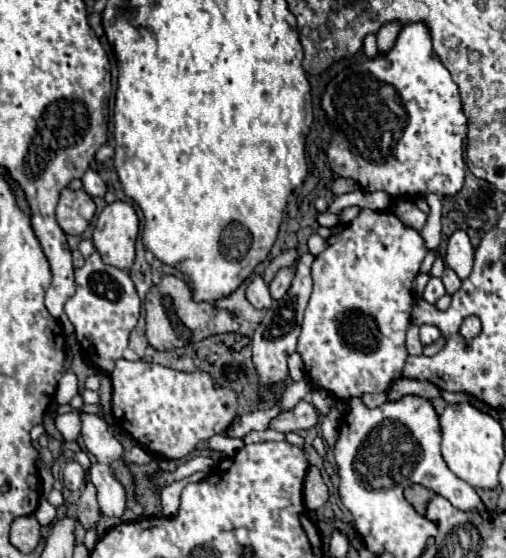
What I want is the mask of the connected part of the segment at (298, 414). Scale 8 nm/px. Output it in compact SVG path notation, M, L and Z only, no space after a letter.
M300 400L294 410L280 412L276 418L272 418L268 428L286 434L286 432L296 432L296 430L312 428L312 426L316 426L316 422L318 422L316 408L312 404L308 404L306 400Z

